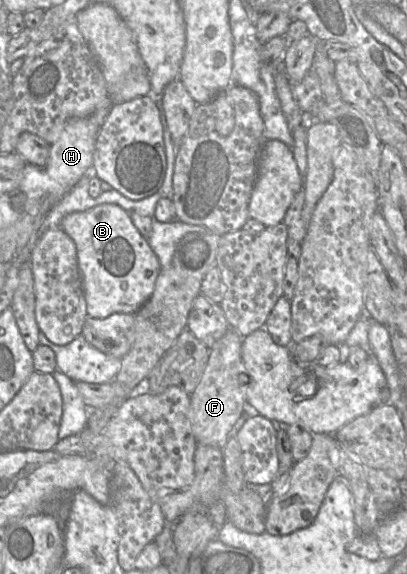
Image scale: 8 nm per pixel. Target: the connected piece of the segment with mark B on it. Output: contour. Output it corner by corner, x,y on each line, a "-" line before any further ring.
102,204
66,215
60,228
76,245
88,317
103,319
114,313
135,314
147,302
162,268
127,211
118,205

